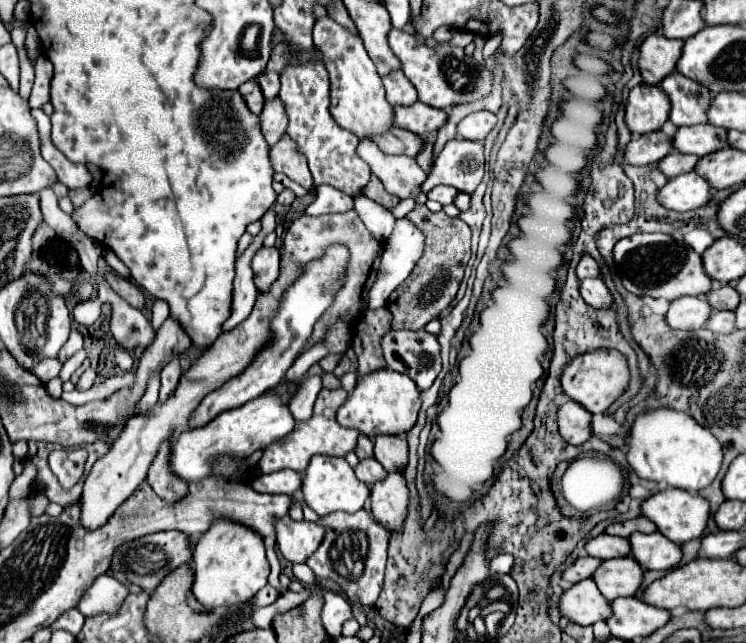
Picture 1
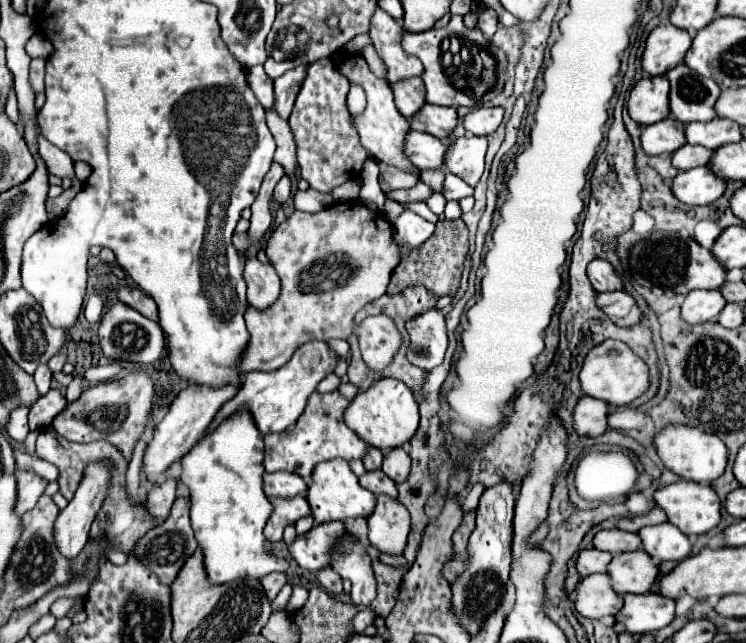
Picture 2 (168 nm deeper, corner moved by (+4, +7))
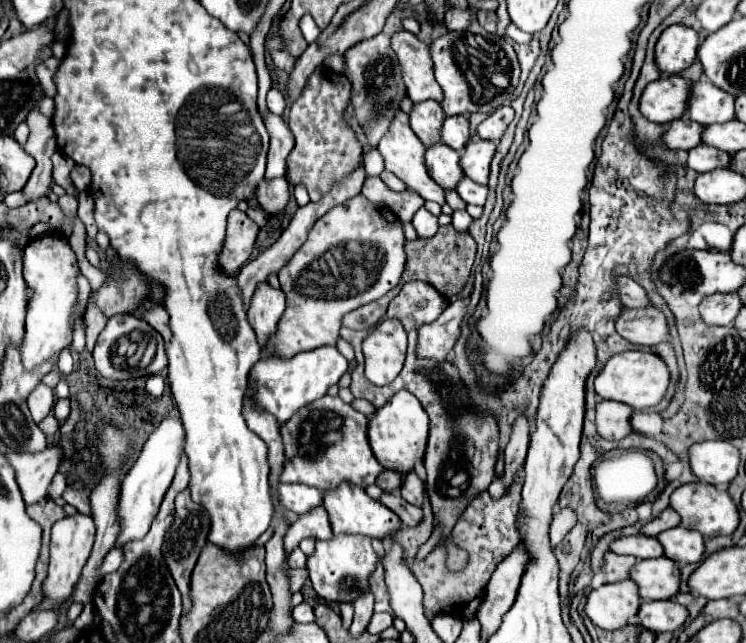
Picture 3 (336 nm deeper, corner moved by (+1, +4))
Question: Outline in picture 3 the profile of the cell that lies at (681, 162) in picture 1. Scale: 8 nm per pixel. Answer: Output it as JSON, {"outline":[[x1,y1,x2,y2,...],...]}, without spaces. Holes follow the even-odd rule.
{"outline":[[698,145,688,151,688,167,694,169,696,173,706,173,718,167,728,167,730,155,726,151,708,147,708,145]]}

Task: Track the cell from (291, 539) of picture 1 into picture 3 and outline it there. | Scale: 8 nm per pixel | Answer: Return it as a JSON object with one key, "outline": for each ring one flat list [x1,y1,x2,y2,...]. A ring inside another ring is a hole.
{"outline":[[332,535,328,541,316,541,316,551,308,557,306,569,314,591,328,601,356,601,368,591,368,577,378,561,366,535]]}

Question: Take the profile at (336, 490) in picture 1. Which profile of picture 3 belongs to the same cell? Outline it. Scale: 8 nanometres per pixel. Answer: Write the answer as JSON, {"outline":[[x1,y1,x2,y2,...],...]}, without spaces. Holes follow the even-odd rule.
{"outline":[[340,483,338,487,334,487,334,491,324,491,322,505,328,511,328,519,334,533,362,533,368,537,382,539,400,529,400,519,388,507,362,491,362,487,354,487,354,483]]}

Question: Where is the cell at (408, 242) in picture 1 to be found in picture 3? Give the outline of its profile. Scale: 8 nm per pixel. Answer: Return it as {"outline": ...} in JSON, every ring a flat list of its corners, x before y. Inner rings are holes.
{"outline":[[424,207,416,211,412,225,414,225,418,237,432,237,438,231,438,219,432,213,428,213]]}

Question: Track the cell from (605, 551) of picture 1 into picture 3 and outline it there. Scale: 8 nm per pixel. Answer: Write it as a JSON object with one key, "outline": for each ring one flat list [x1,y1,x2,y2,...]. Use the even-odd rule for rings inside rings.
{"outline":[[634,535,634,537,618,537,616,541,610,543,610,551,618,555,632,555,638,559,648,559,648,557,662,557,662,545,658,543,656,537,646,537,646,535]]}

